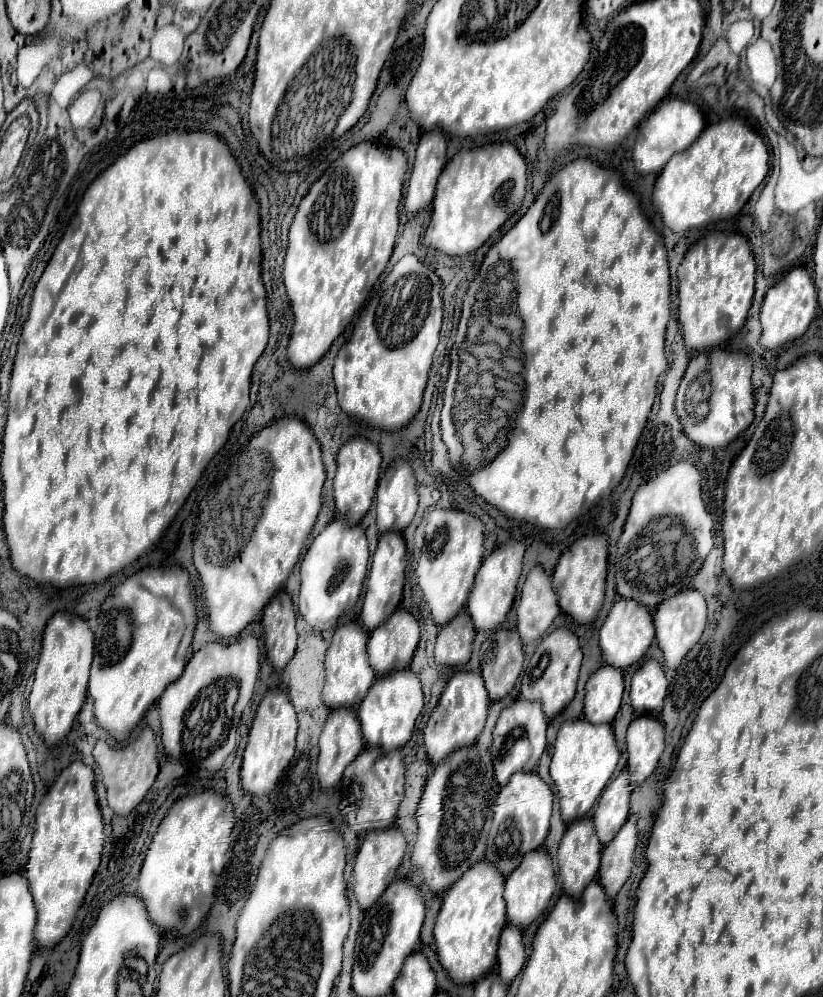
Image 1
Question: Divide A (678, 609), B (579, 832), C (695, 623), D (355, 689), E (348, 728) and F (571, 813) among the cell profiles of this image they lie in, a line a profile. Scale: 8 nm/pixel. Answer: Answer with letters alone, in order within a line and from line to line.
A C
B
D
E
F

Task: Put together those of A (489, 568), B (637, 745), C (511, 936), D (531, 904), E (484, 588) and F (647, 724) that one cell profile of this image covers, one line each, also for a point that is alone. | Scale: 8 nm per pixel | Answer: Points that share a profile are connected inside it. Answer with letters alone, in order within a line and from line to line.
A E
B F
C
D

